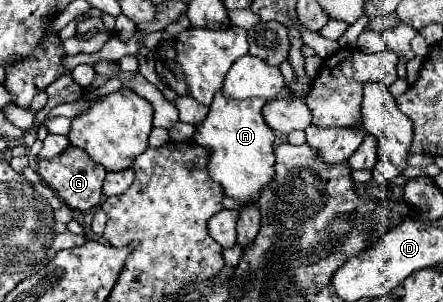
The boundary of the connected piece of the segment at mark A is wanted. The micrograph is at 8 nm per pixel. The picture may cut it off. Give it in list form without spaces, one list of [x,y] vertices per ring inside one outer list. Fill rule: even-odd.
[[[221,91],[215,93],[213,103],[209,105],[207,117],[195,127],[195,143],[209,147],[209,175],[213,181],[221,183],[225,189],[225,195],[239,199],[241,203],[247,201],[247,197],[259,199],[259,189],[267,181],[271,181],[273,163],[273,141],[275,135],[269,129],[269,125],[263,121],[261,109],[265,101],[263,99],[229,99]]]

